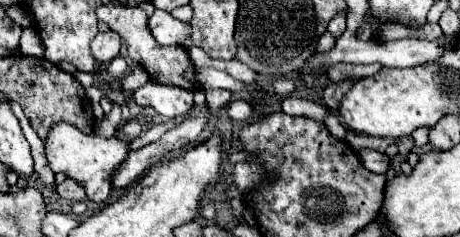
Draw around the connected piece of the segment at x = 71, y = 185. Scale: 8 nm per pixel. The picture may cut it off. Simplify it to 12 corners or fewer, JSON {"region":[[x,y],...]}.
{"region":[[66,178],[56,192],[62,198],[86,200],[84,188],[76,180]]}

